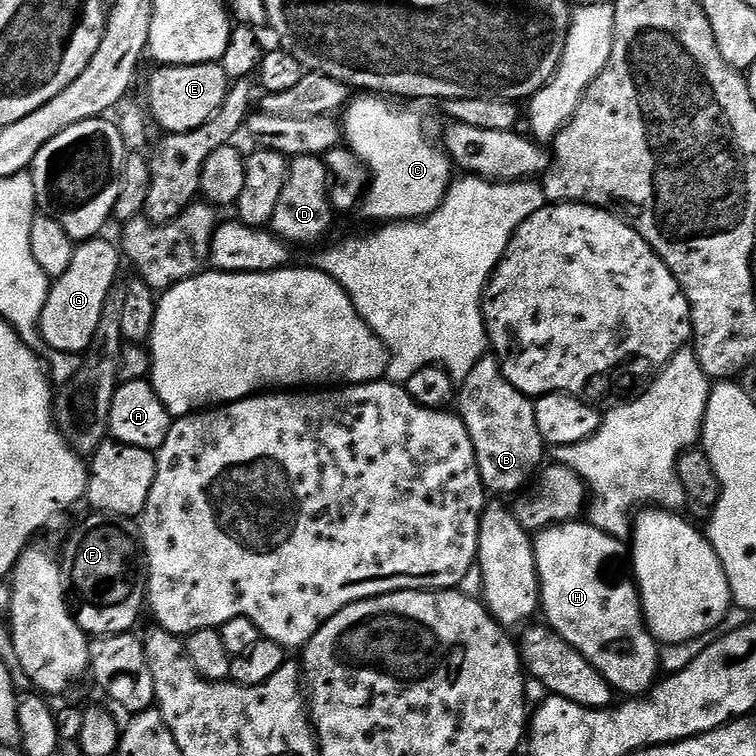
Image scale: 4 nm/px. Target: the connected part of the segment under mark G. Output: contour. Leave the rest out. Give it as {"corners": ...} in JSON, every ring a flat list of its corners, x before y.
{"corners":[[93,238,77,243,74,259,70,261,66,274,51,281,39,323,40,336,49,349,87,353,94,330,98,330,98,322,102,318,102,306,106,306,106,298,117,287,120,260,122,264,121,249,113,241,112,245,104,239]]}

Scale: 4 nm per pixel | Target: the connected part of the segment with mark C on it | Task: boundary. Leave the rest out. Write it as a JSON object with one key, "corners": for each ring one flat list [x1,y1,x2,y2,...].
{"corners":[[360,94,343,109,342,132,347,147,363,160,369,182,362,209,372,222,419,220,429,216,444,200,454,179,449,153,436,148,428,124,408,108,395,108,393,101,376,94]]}

